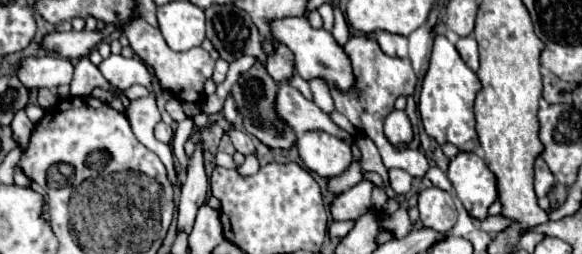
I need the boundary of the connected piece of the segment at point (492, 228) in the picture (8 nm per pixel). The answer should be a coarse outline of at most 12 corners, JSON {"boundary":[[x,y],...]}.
{"boundary":[[505,215],[485,219],[479,223],[479,229],[487,231],[493,237],[513,225],[513,219]]}

